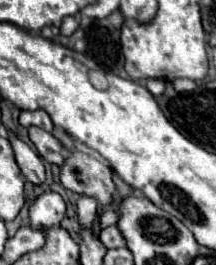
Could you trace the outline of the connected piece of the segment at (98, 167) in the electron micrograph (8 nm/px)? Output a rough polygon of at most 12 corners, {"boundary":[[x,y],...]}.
{"boundary":[[67,152],[61,184],[101,206],[113,202],[115,184],[105,158]]}

